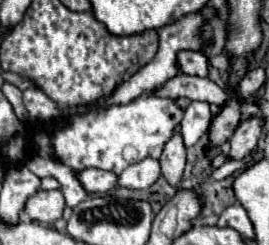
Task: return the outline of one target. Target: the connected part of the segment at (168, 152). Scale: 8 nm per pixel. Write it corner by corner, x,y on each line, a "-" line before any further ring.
176,130
174,138
170,138
170,142
164,146
162,156
160,156
162,176
166,178
166,182
170,186
178,186
178,182
182,178
182,172
184,172
184,164
186,164
186,150
184,150
182,138

